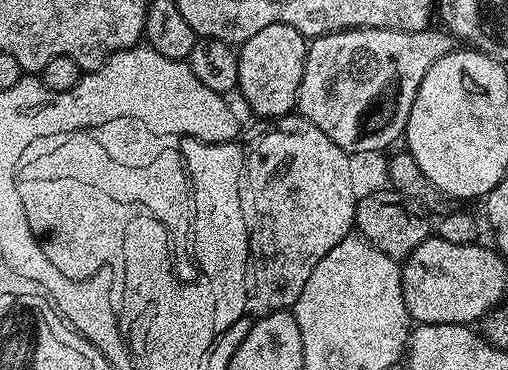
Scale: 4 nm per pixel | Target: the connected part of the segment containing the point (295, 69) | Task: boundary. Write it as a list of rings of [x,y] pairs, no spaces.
[[[268,25],[268,29],[260,29],[260,33],[256,33],[256,37],[248,37],[248,41],[241,44],[238,51],[238,85],[237,90],[242,91],[242,99],[255,111],[258,115],[263,115],[264,118],[270,119],[266,121],[277,121],[282,118],[283,115],[291,114],[295,110],[298,101],[298,90],[300,89],[300,81],[302,80],[302,74],[304,73],[304,65],[306,64],[306,48],[308,46],[308,40],[306,36],[302,35],[296,29],[292,29],[292,25]]]

